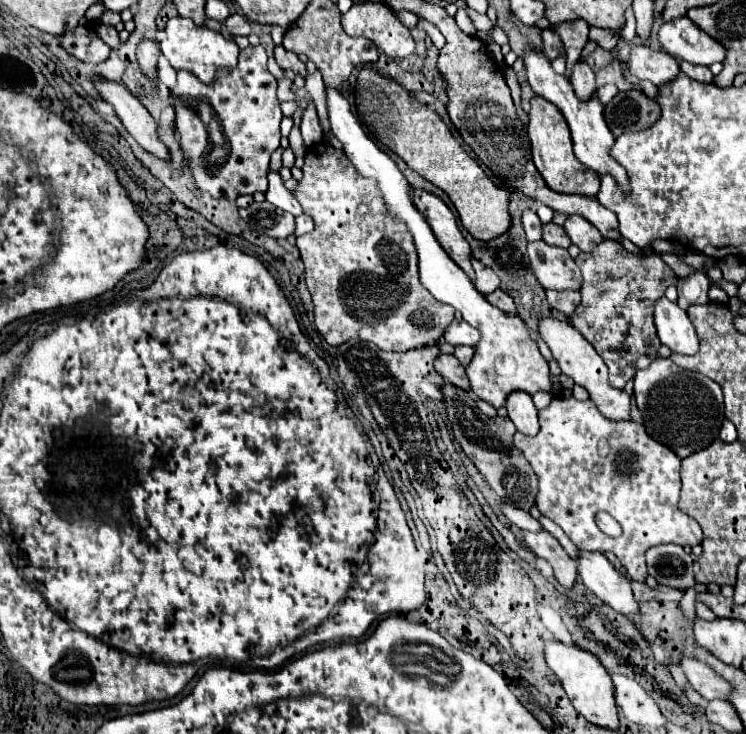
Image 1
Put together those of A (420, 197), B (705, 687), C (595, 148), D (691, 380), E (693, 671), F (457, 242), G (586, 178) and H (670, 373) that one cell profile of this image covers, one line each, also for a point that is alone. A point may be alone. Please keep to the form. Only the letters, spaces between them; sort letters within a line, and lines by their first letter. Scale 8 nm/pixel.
A F
B E
C
D H
G

